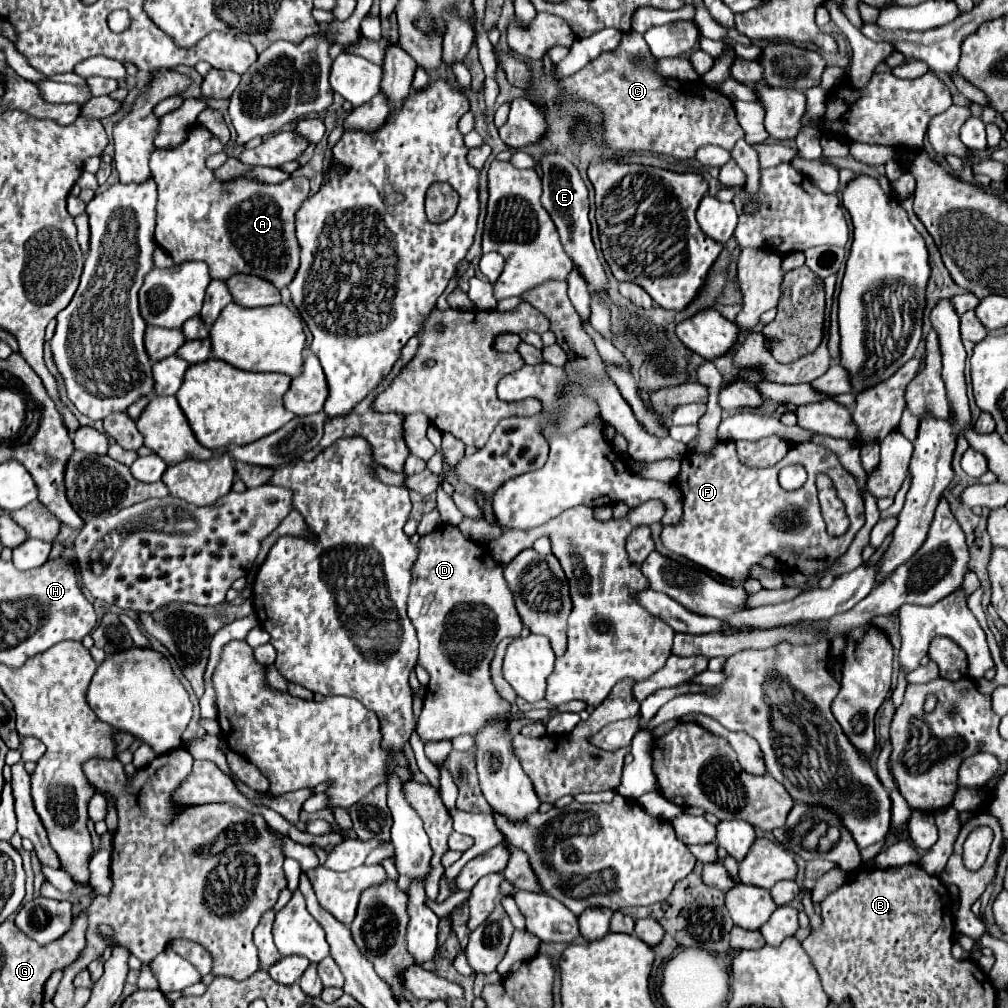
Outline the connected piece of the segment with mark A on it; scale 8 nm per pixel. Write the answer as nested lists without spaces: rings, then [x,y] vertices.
[[[193,124],[189,128],[189,138],[173,148],[173,150],[157,150],[151,156],[151,174],[159,188],[157,198],[157,230],[155,240],[157,244],[173,258],[175,264],[183,262],[205,262],[209,266],[211,280],[227,280],[233,274],[253,274],[263,280],[269,280],[277,290],[291,284],[299,268],[299,254],[301,246],[295,236],[295,214],[301,204],[309,196],[309,178],[291,174],[281,184],[257,184],[247,180],[237,180],[225,188],[225,182],[213,178],[213,172],[205,166],[205,158],[223,150],[221,142],[207,132]]]

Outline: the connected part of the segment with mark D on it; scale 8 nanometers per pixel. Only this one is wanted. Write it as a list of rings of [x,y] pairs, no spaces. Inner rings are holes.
[[[449,524],[437,526],[431,534],[423,536],[417,546],[419,546],[419,558],[415,564],[417,582],[409,592],[407,614],[419,638],[419,664],[431,676],[423,700],[417,732],[423,738],[423,742],[449,740],[461,734],[475,736],[477,774],[483,796],[497,812],[509,816],[511,820],[523,820],[527,814],[539,808],[539,800],[531,778],[525,776],[525,770],[521,768],[521,762],[513,752],[513,738],[507,720],[511,712],[511,702],[499,696],[491,676],[491,660],[495,656],[497,644],[505,638],[513,638],[513,636],[517,638],[523,628],[521,618],[513,604],[513,594],[503,578],[503,566],[493,560],[491,552],[485,546],[465,538],[457,526],[449,526]]]

